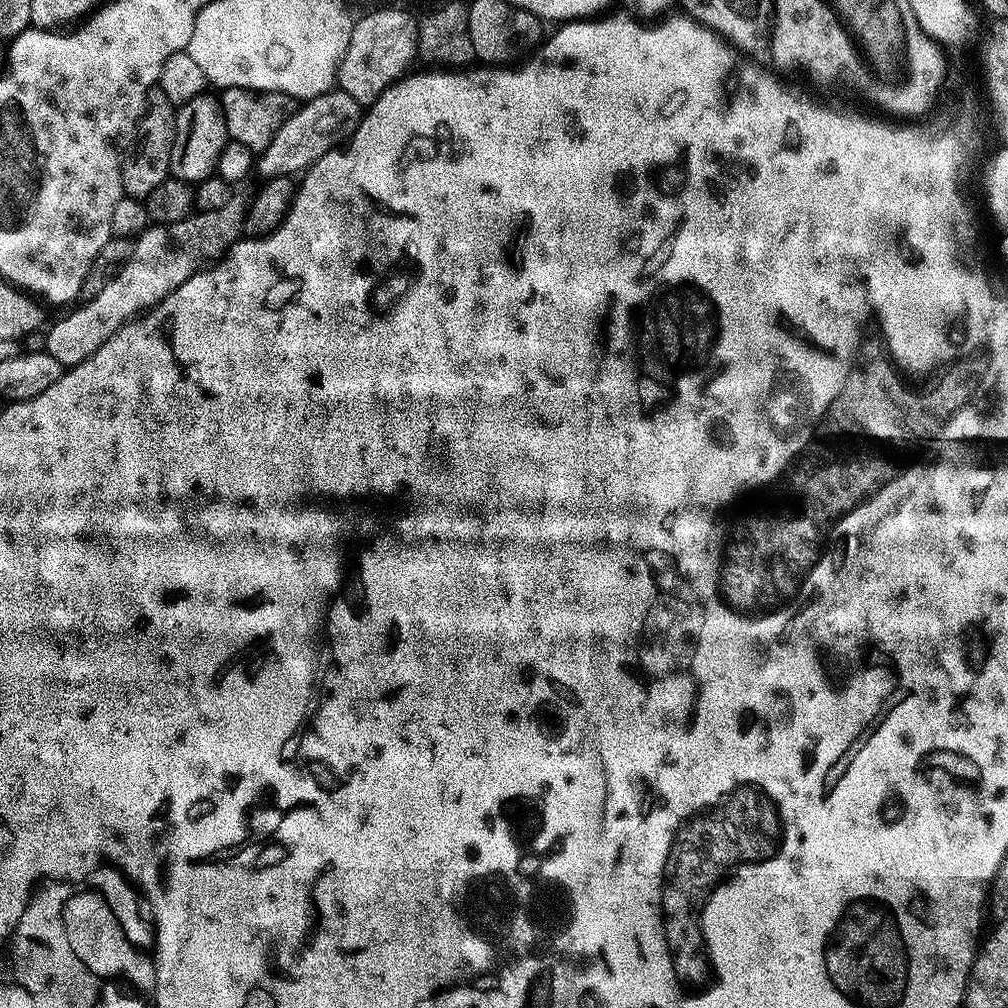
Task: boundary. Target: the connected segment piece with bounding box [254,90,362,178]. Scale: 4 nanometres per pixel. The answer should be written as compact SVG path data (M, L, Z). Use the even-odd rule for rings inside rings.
M333 90L312 100L303 101L292 116L282 122L282 130L274 134L274 142L270 142L270 146L259 153L254 165L255 171L261 172L261 177L264 178L295 177L303 173L311 164L318 162L322 154L326 154L331 148L341 147L348 141L356 133L361 115L361 105L350 94L341 90Z

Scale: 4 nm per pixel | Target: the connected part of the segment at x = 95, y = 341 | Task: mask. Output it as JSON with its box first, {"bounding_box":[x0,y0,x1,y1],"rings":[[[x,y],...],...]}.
{"bounding_box":[47,194,246,366],"rings":[[[232,194],[226,206],[197,211],[182,222],[153,223],[135,237],[130,262],[123,264],[116,277],[106,282],[106,286],[98,293],[98,298],[83,301],[79,305],[81,308],[73,307],[69,316],[62,317],[49,330],[47,352],[64,366],[80,364],[90,358],[90,354],[94,354],[94,350],[98,350],[98,346],[109,340],[123,324],[135,320],[165,300],[194,273],[223,257],[226,249],[241,239],[245,213],[246,200],[244,202],[238,194]]]}

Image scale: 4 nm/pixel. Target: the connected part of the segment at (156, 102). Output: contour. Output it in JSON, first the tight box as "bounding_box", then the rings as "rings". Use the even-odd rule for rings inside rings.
{"bounding_box":[120,86,177,201],"rings":[[[159,86],[149,90],[148,102],[136,126],[134,147],[127,159],[120,165],[122,186],[126,196],[132,196],[135,200],[147,201],[149,194],[156,187],[162,186],[164,180],[169,179],[172,170],[177,111],[177,105],[172,104],[170,98],[166,98],[166,94],[162,94]]]}

